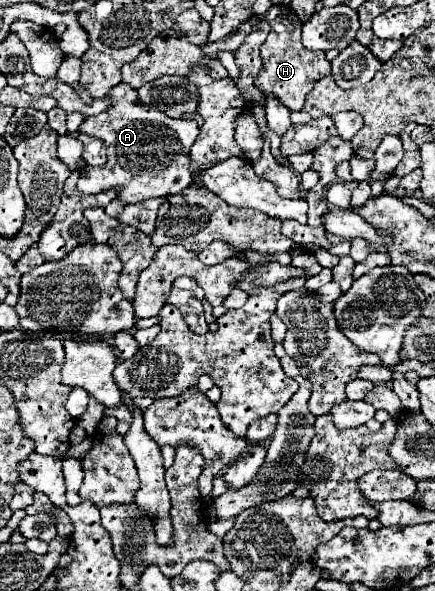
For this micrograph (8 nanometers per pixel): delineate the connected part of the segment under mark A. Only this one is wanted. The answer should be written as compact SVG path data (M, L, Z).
M124 82L108 92L110 108L98 116L86 116L80 132L100 138L108 148L108 162L104 166L86 166L80 170L78 190L84 194L98 194L100 190L120 186L118 200L122 204L136 204L148 198L172 196L192 184L188 174L190 146L196 142L200 128L194 120L176 120L164 112L132 104L132 86Z

